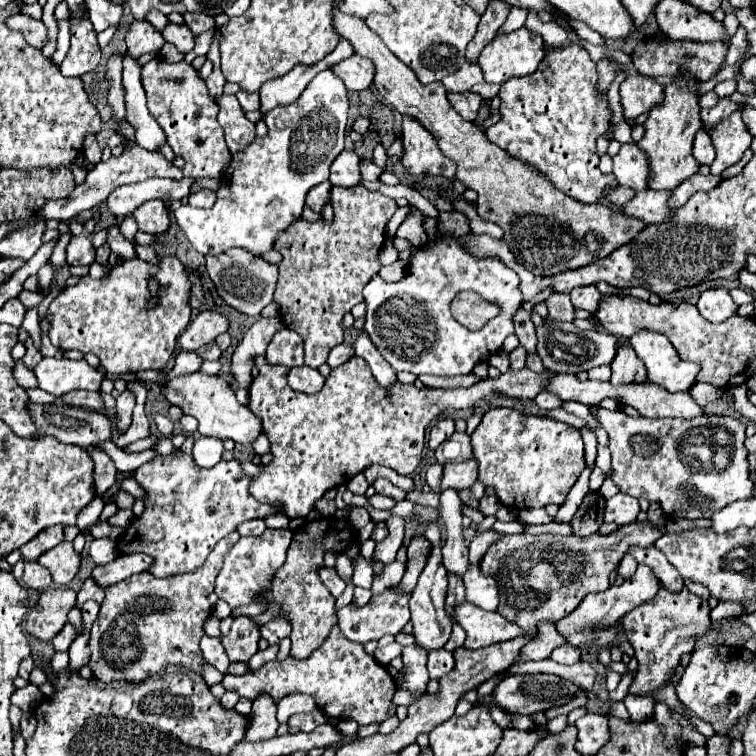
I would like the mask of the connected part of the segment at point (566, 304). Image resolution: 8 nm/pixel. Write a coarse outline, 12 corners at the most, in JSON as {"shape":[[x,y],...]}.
{"shape":[[553,293],[546,300],[552,321],[575,319],[569,294]]}

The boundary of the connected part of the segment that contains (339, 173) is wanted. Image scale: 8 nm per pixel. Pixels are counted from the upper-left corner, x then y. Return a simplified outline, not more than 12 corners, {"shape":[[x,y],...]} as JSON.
{"shape":[[344,149],[330,165],[330,183],[360,183],[360,157]]}

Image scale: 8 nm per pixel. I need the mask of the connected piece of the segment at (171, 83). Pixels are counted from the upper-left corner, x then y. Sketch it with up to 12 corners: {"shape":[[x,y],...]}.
{"shape":[[186,61],[142,67],[148,109],[186,161],[222,177],[218,105]]}

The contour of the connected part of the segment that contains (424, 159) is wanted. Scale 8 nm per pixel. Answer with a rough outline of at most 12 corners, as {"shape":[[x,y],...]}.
{"shape":[[404,117],[402,165],[410,175],[454,177],[436,139]]}

